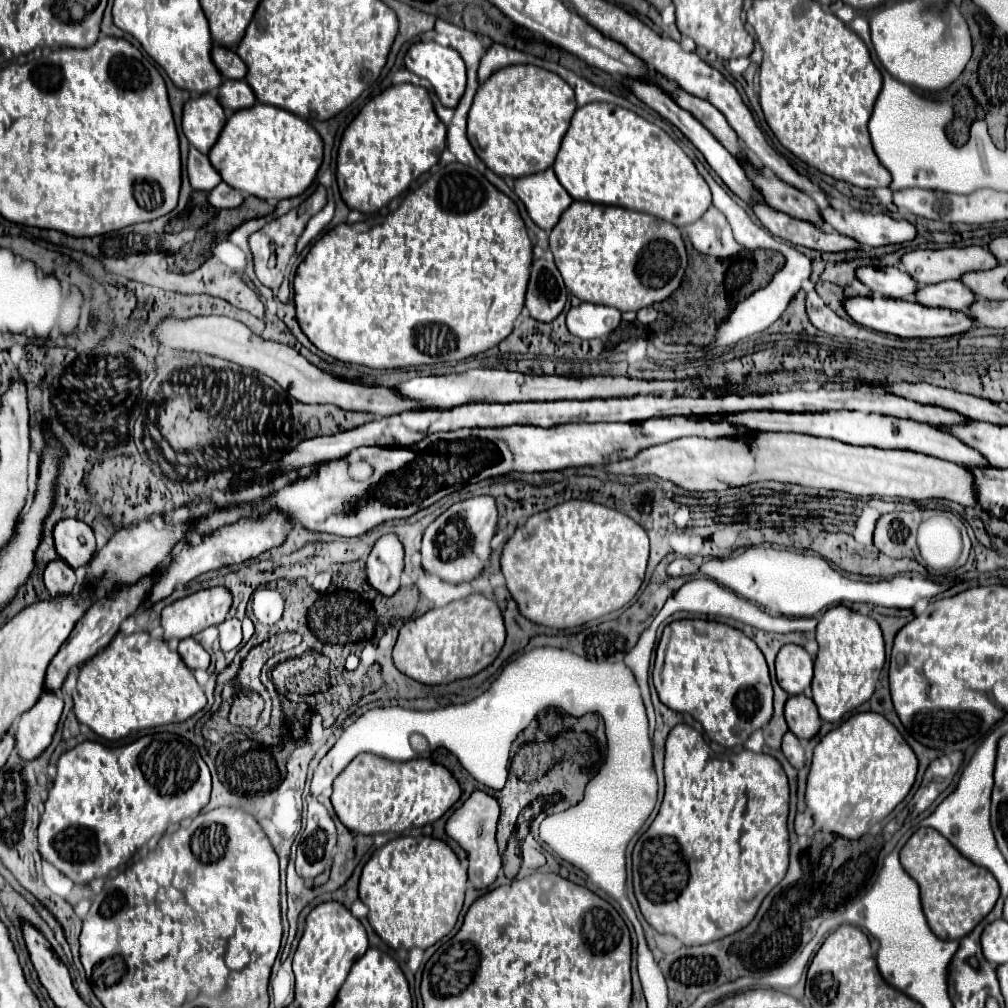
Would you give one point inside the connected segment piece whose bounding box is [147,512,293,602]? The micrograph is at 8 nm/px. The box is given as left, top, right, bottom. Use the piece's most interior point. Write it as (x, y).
(243, 540)

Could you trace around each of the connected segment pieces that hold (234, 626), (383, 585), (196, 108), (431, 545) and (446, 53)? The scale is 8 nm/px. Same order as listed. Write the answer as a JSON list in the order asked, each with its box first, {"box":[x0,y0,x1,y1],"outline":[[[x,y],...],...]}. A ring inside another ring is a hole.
[{"box":[217,618,243,652],"outline":[[[227,618],[217,628],[219,628],[219,638],[221,638],[221,650],[223,652],[235,650],[241,644],[243,634],[241,634],[241,620],[239,618]]]},{"box":[367,534,405,596],"outline":[[[383,534],[369,558],[367,558],[367,578],[369,584],[383,596],[393,596],[399,590],[401,574],[405,568],[405,548],[397,534]]]},{"box":[181,94,225,154],"outline":[[[199,94],[183,106],[181,128],[189,144],[207,154],[225,124],[225,112],[213,94]]]},{"box":[423,496,499,584],"outline":[[[471,496],[453,504],[423,534],[423,568],[451,584],[475,580],[491,558],[491,538],[497,532],[497,524],[499,512],[493,496]]]},{"box":[403,42,467,106],"outline":[[[417,42],[409,46],[403,62],[409,72],[429,80],[443,106],[457,106],[467,74],[461,56],[453,48],[439,46],[437,42]]]}]

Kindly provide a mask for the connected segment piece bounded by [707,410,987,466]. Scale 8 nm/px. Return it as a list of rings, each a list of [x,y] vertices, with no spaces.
[[[747,410],[743,414],[727,414],[727,416],[707,416],[707,418],[731,418],[733,422],[743,422],[745,426],[751,426],[751,430],[759,432],[799,432],[809,436],[821,436],[821,438],[833,438],[847,444],[857,446],[879,446],[879,448],[899,448],[899,450],[911,450],[929,454],[935,458],[943,458],[949,462],[955,462],[959,466],[987,466],[987,460],[981,458],[977,450],[971,450],[969,446],[963,446],[963,442],[955,440],[951,434],[943,434],[941,430],[915,422],[915,420],[903,420],[883,414],[865,414],[865,412],[851,412],[851,410],[837,410],[837,412],[769,412],[769,410]]]

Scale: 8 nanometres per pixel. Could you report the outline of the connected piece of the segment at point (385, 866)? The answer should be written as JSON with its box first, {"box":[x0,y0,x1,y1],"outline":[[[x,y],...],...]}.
{"box":[359,835,468,950],"outline":[[[400,835],[399,838],[389,840],[385,846],[377,848],[371,860],[365,864],[361,880],[359,880],[359,898],[369,908],[369,924],[379,934],[379,938],[395,950],[411,950],[411,948],[429,948],[447,936],[457,916],[463,908],[465,888],[468,881],[468,860],[460,860],[455,852],[443,842],[432,836]]]}

